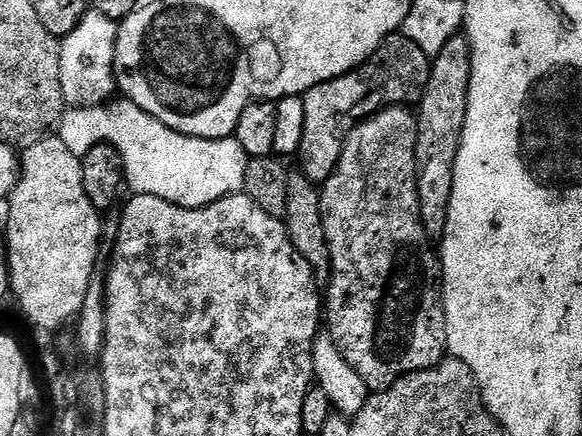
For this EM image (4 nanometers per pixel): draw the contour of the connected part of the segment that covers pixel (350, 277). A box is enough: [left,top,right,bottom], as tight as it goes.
[320,106,446,389]

